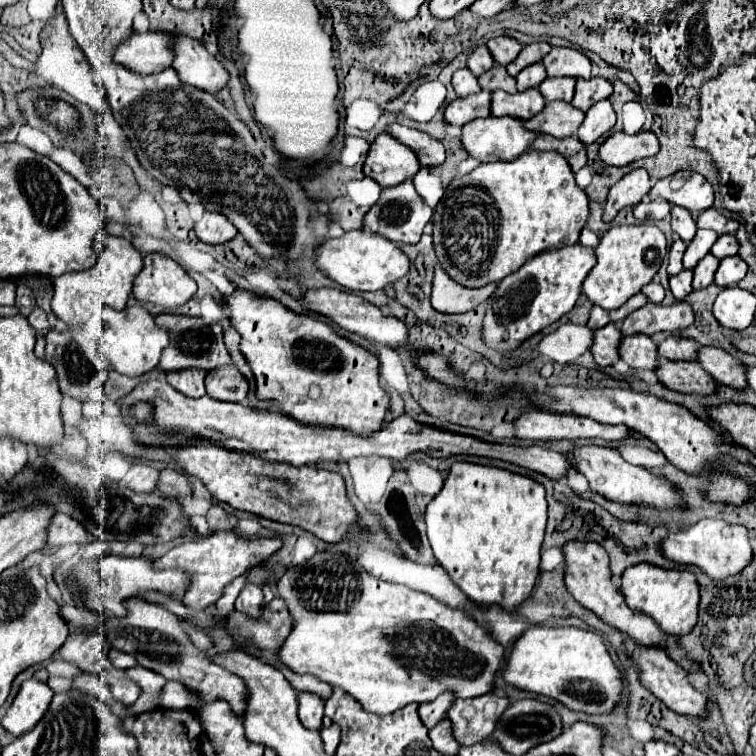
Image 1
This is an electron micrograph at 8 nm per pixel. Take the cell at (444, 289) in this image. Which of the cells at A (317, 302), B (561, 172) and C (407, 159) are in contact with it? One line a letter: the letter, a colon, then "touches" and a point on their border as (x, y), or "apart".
A: apart
B: touches (461, 283)
C: apart

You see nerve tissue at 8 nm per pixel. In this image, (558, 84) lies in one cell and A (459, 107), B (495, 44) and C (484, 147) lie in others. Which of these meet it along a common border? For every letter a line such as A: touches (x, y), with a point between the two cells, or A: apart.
A: apart
B: apart
C: apart

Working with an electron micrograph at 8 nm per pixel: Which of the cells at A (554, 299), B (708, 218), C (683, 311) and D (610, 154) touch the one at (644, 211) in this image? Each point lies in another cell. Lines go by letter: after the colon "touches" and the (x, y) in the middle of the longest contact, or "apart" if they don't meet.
A: apart
B: apart
C: apart
D: apart

